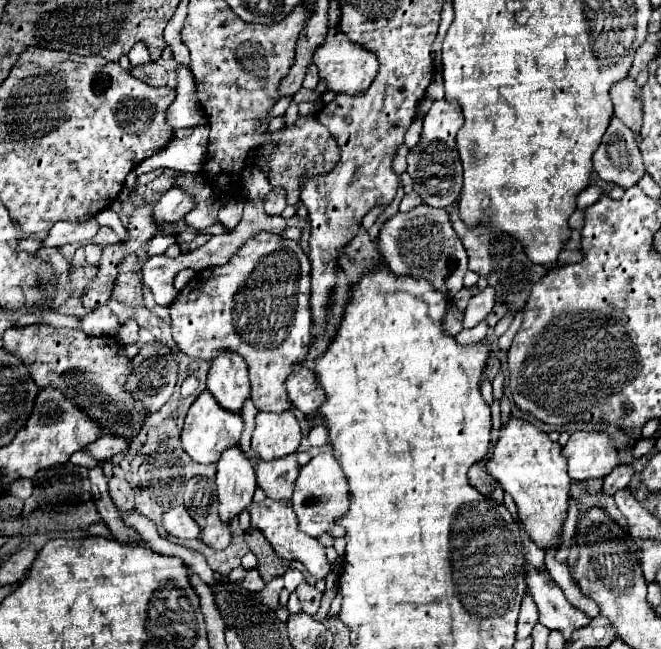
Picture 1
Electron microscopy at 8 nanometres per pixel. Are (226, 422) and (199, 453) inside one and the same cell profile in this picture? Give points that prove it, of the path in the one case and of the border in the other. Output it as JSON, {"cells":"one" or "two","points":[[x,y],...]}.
{"cells":"one","points":[[224,416],[216,425]]}

